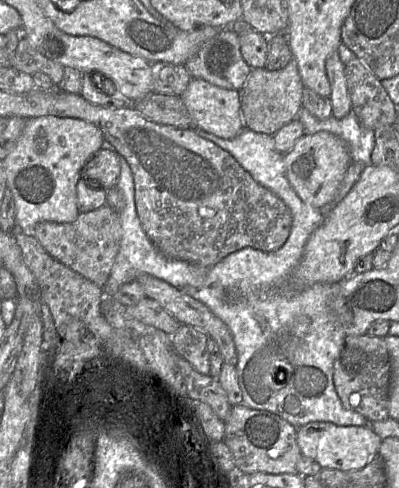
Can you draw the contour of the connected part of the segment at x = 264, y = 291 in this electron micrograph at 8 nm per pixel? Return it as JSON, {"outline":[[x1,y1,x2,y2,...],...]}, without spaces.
{"outline":[[247,128,232,139,222,139,203,130,196,130,196,132,199,137,229,152,257,183,274,193,287,205,292,215,292,227,288,239,281,248,272,252,263,252,250,247,243,248,228,255,211,268,172,259,161,253,143,230,135,205,133,174,128,162,120,156,121,169,116,187,124,199,124,207,118,214,122,239,111,274,103,287,105,294,101,302,103,316,106,312,118,311,126,307,113,297,106,297,116,293,123,284,135,281,140,275,158,278,203,303,229,328,237,352,235,369,242,392,241,404,252,409,274,413,296,428,309,422,321,421,338,426,366,426,369,421,363,415,343,407,333,382,333,365,342,351,346,338,332,310,332,301,339,291,339,283,316,283,297,294,293,294,288,287,288,277,300,263,310,236,323,224,320,209,306,204,290,185,285,174,284,154,275,148,273,136]]}

